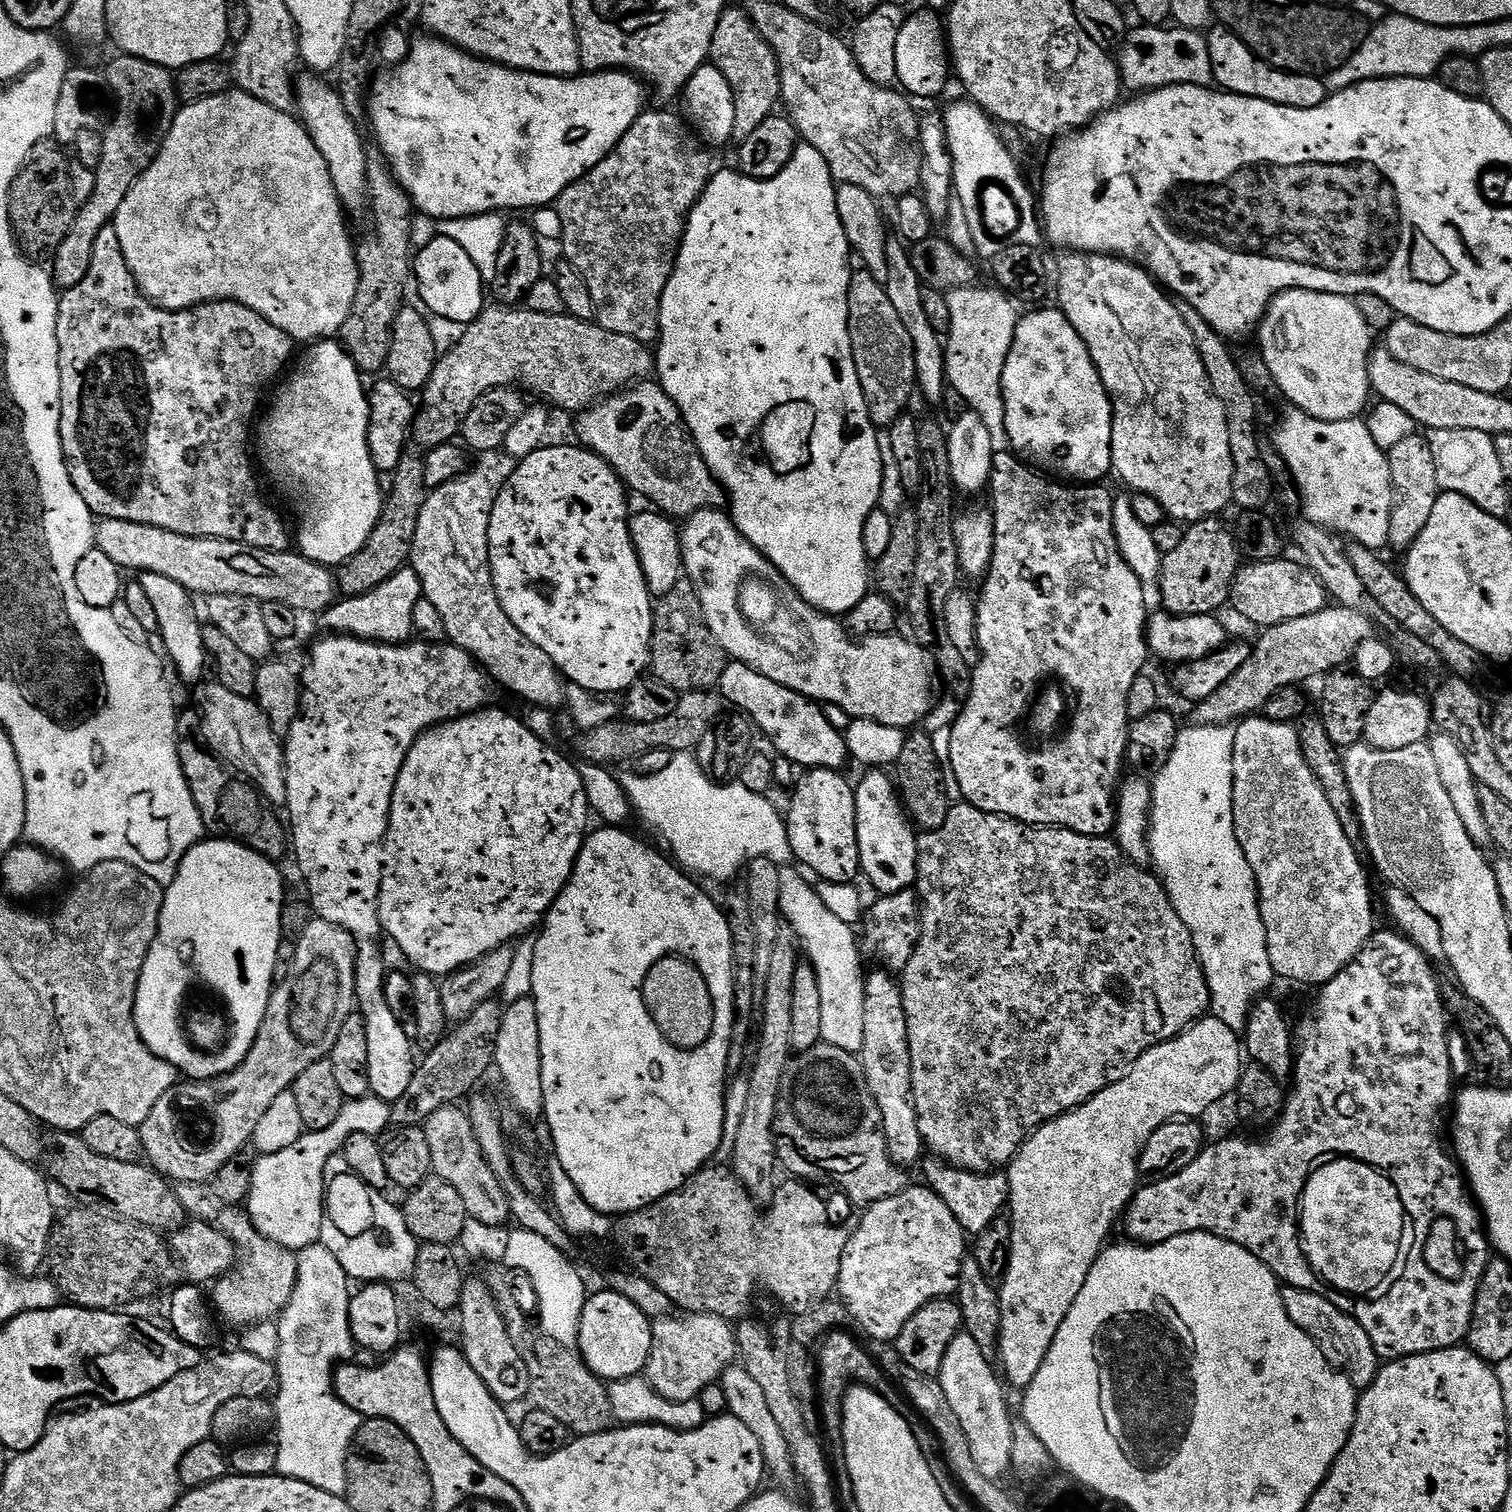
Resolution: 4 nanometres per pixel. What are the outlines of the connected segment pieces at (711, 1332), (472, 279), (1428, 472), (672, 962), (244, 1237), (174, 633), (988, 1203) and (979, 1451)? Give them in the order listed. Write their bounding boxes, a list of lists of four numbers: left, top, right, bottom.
[[646,1312,737,1402],[414,234,486,326],[1387,434,1440,552],[644,956,714,1048],[210,1206,298,1326],[138,572,209,686],[924,1158,1009,1234],[938,1330,1014,1481]]

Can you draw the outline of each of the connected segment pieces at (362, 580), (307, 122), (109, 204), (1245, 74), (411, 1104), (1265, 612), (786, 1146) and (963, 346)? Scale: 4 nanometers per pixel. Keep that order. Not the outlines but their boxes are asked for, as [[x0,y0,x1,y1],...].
[[335,451,430,597],[298,74,369,209],[50,54,178,290],[1207,27,1330,108],[391,998,504,1125],[1230,560,1330,629],[774,1042,909,1206],[944,288,1018,453]]

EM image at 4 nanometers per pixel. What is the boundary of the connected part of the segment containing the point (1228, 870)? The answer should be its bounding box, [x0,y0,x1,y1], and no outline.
[1148,724,1274,1034]

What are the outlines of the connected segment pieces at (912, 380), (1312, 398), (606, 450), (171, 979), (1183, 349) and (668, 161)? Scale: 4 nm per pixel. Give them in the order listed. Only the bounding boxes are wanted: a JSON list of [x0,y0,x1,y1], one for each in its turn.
[[848,270,917,430],[1258,288,1374,422],[575,382,725,518],[134,838,284,1080],[1054,252,1234,522],[554,110,714,345]]

